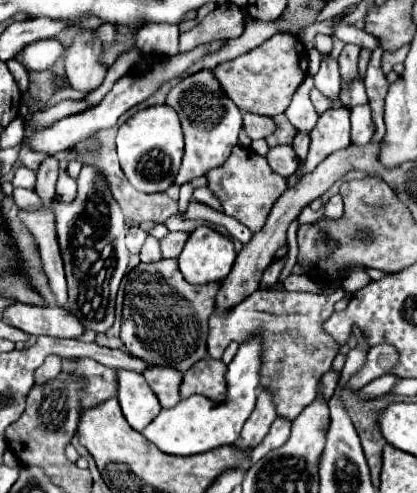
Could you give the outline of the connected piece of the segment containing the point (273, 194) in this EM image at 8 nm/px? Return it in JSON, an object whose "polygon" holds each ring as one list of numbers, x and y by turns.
{"polygon":[[236,145,232,149,232,155,226,159,226,163,222,167,208,171,206,179,208,179,208,187,222,201,224,213,238,219,240,223,244,223,252,233,256,233,264,227,272,205,288,189,286,179,282,175,276,175,264,157,256,155,252,149,244,149,240,145]]}

